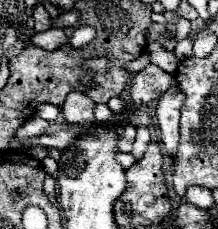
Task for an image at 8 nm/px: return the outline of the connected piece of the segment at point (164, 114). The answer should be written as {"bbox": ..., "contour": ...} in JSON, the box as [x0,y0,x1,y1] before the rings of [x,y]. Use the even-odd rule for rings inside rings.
{"bbox":[156,80,184,156],"contour":[[[174,80],[172,88],[160,96],[158,104],[156,104],[156,118],[158,118],[158,128],[160,128],[160,136],[162,136],[162,144],[166,148],[166,152],[170,156],[176,154],[178,148],[178,120],[180,120],[180,108],[184,104],[184,94],[180,94],[178,84]]]}

